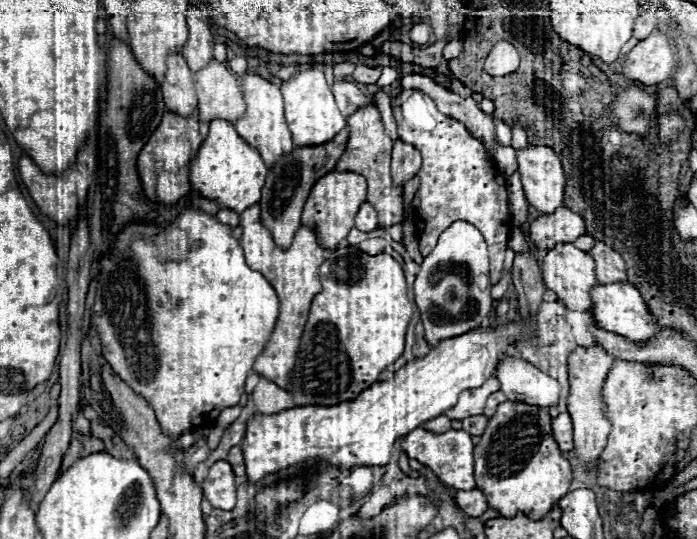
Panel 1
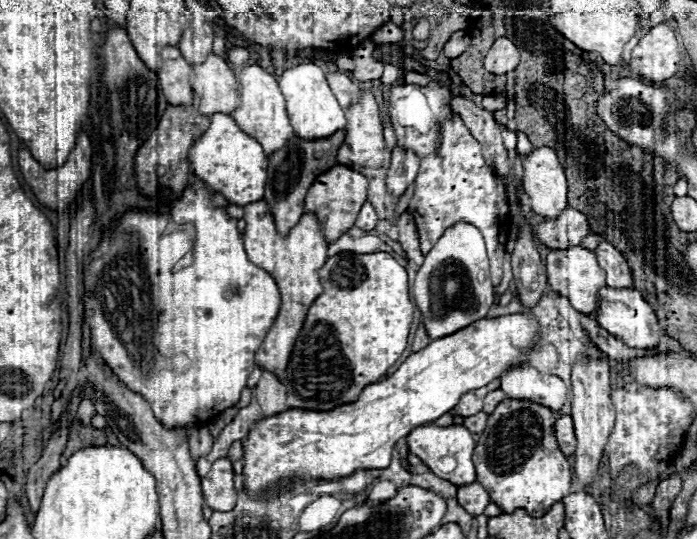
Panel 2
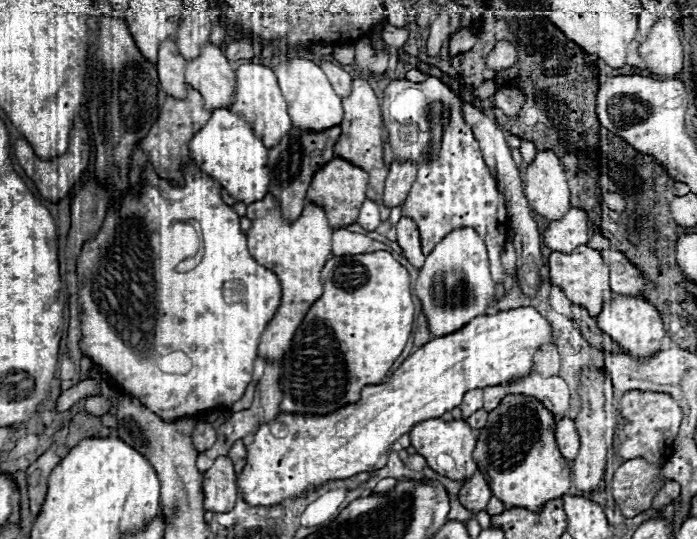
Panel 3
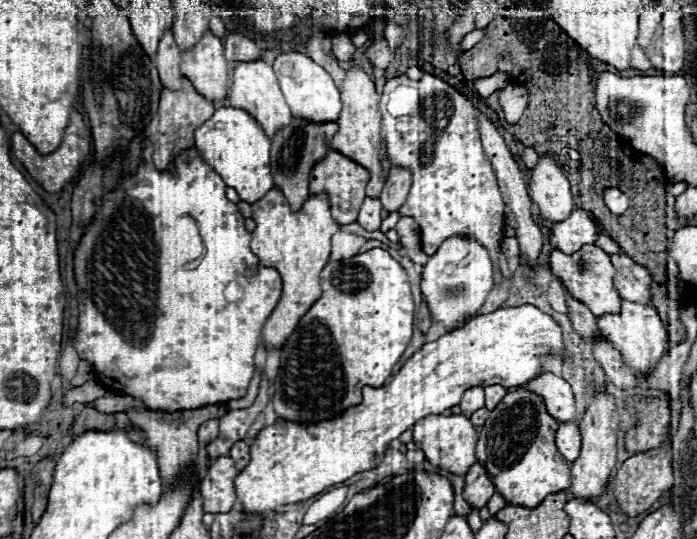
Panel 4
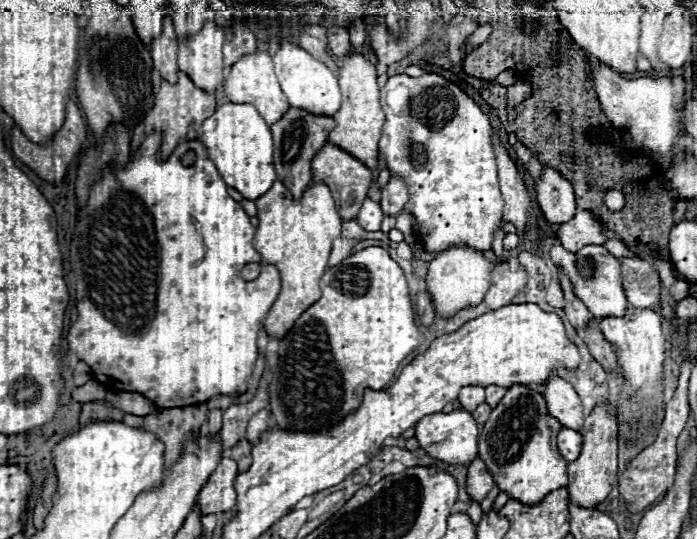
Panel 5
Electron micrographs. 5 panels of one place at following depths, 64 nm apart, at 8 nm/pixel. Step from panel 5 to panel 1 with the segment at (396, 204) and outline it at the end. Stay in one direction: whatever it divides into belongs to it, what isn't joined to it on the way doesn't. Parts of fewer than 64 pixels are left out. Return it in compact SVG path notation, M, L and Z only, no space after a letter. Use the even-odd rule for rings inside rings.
M402 140L394 142L394 150L392 150L392 182L396 186L404 186L404 182L412 180L418 170L420 170L422 158L418 156L418 150Z

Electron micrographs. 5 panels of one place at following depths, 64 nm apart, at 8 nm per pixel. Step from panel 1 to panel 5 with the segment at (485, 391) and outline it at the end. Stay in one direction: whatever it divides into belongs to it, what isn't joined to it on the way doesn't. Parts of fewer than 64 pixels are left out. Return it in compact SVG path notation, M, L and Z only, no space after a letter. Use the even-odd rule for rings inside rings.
M464 386L458 394L458 402L468 412L474 412L476 406L480 406L484 402L484 388L482 386Z

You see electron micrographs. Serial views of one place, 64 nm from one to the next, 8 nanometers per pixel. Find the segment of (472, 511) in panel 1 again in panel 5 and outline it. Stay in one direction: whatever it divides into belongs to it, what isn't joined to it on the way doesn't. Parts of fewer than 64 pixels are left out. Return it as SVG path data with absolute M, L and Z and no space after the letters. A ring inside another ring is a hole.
M476 458L470 466L468 466L468 482L466 482L466 490L470 494L472 500L482 502L486 498L486 494L494 488L494 480L492 474L488 472L486 464Z

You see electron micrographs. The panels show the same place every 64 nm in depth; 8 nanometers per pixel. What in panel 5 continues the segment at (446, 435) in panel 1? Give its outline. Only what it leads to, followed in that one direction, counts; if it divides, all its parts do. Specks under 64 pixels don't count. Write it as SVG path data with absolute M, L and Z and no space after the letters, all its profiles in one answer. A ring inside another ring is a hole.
M456 408L452 412L436 412L424 416L416 424L416 438L420 448L424 448L432 458L438 458L448 464L470 464L474 456L478 456L478 424L472 414L464 408Z

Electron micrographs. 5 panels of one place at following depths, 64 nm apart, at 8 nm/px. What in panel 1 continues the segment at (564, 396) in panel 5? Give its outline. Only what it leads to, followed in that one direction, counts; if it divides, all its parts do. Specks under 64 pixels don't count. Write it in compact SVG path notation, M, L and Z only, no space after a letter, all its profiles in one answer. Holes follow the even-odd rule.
M506 356L496 370L496 378L502 384L502 392L508 400L526 402L542 408L550 408L558 404L560 384L548 374L540 372L526 360Z

